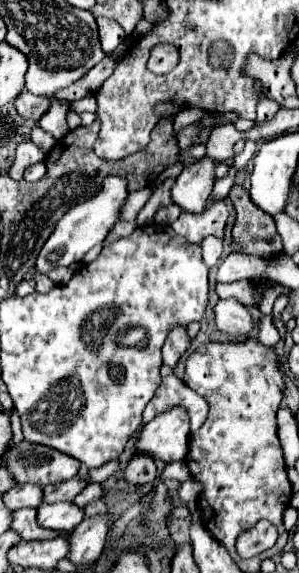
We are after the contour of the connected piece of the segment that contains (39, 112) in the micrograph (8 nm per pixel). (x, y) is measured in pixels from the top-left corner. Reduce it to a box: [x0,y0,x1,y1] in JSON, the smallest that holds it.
[16,90,50,120]

